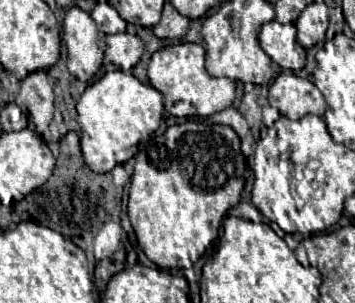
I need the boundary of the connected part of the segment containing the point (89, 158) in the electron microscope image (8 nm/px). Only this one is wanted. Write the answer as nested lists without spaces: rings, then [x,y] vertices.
[[[120,70],[106,72],[100,80],[90,84],[80,96],[78,104],[80,144],[84,138],[84,162],[96,174],[110,172],[116,164],[130,160],[138,146],[144,144],[160,126],[162,120],[162,94],[148,84],[142,84],[132,74]]]

